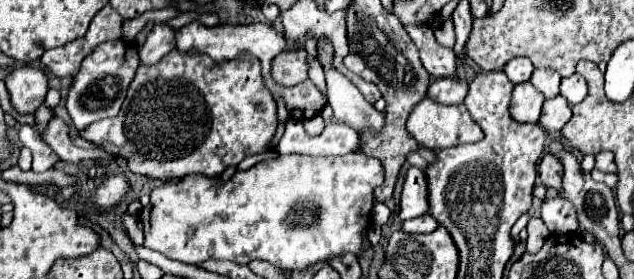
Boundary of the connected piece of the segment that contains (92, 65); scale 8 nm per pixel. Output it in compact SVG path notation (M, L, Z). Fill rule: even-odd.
M115 40L115 42L99 44L81 62L81 70L77 72L77 76L73 78L73 86L69 88L67 110L69 110L69 116L73 120L73 126L77 130L83 130L83 128L87 128L89 124L93 124L97 120L117 116L119 108L125 100L127 86L133 80L133 74L135 74L137 66L139 66L137 50L133 46L129 46L127 42Z

